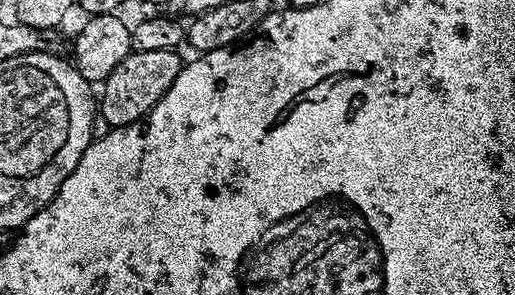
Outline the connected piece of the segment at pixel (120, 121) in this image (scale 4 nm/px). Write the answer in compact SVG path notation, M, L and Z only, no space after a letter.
M142 50L132 52L102 81L104 93L98 96L98 112L104 115L109 129L121 128L142 120L170 90L182 67L181 53L176 50Z

